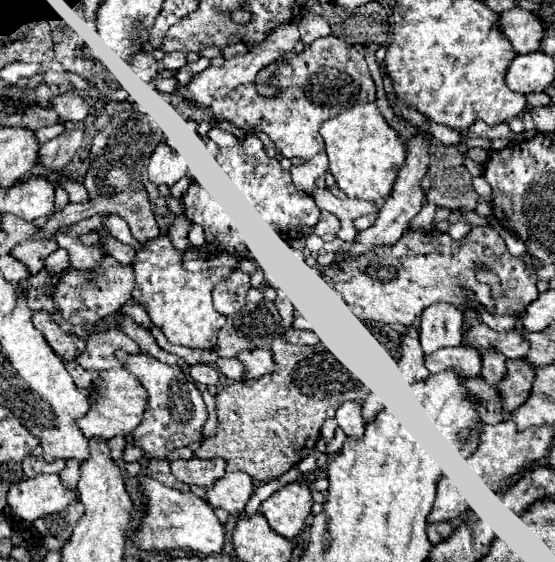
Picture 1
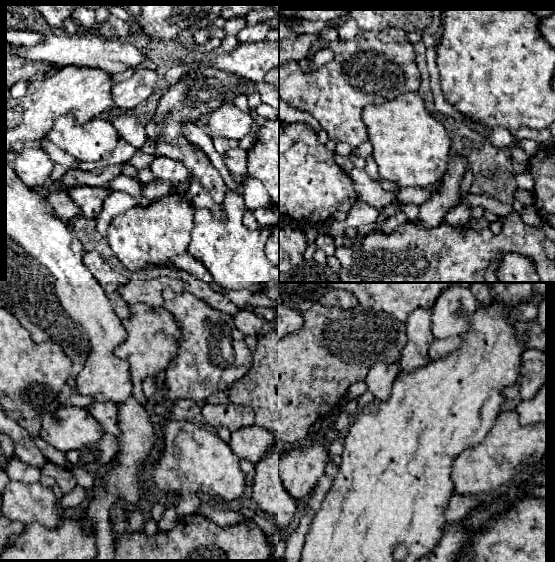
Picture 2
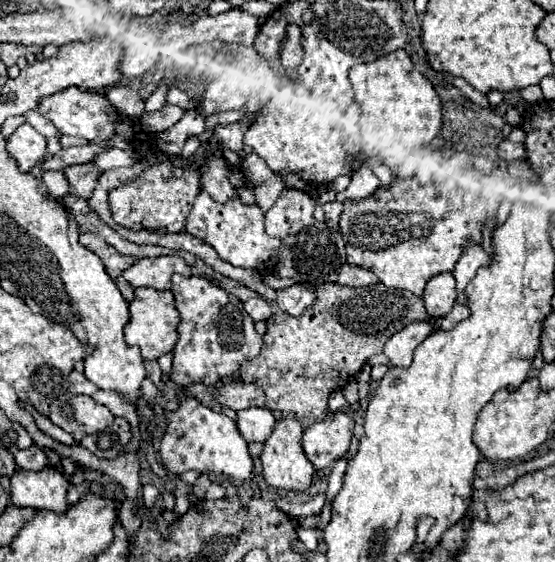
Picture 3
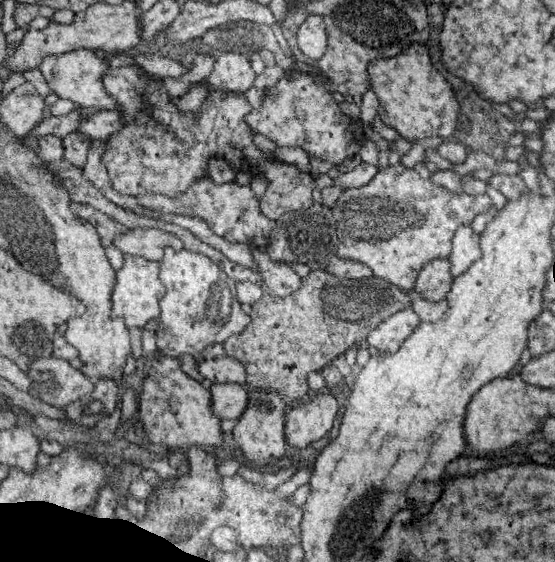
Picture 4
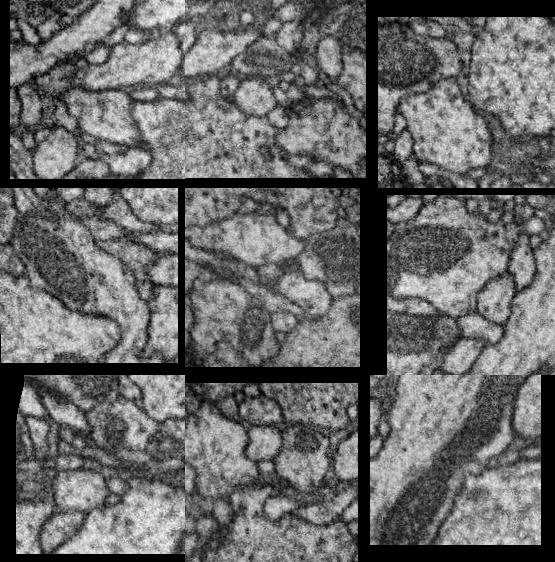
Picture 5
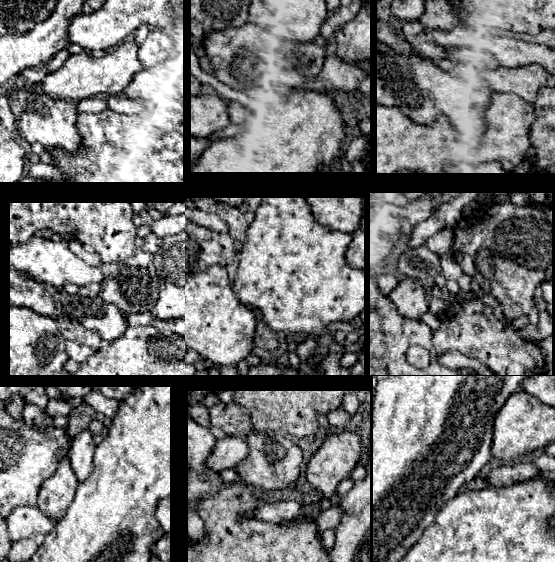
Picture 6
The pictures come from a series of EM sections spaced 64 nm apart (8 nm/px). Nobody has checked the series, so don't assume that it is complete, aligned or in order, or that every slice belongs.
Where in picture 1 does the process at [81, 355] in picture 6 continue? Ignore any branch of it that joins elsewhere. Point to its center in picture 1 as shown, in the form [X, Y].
[203, 374]

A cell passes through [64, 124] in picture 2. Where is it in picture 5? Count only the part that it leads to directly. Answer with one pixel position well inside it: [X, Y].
[106, 116]

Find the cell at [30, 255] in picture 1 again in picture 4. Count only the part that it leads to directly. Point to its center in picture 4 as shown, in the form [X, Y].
[75, 146]

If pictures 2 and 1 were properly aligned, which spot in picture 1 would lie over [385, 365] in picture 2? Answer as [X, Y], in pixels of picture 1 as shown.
[355, 399]

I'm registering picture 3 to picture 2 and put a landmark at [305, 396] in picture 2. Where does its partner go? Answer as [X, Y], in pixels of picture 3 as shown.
[325, 370]

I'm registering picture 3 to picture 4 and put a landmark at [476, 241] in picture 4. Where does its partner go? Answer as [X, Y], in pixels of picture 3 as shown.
[482, 245]

